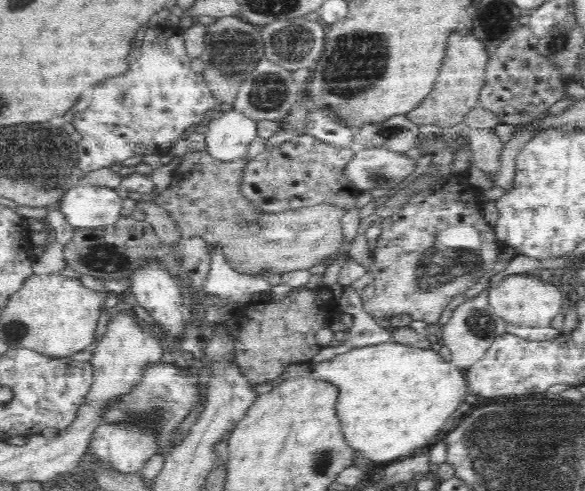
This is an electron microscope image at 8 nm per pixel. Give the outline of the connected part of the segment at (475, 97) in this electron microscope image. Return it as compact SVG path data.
M453 33L447 41L446 55L433 92L407 118L418 126L433 124L442 128L463 122L467 113L479 107L479 95L485 85L486 64L490 58L485 45L475 35Z

